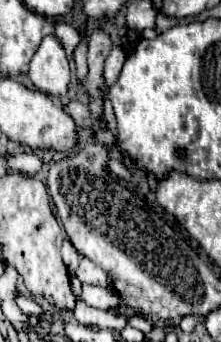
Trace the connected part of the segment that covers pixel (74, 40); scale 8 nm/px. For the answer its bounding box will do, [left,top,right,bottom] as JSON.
[55,21,80,59]

